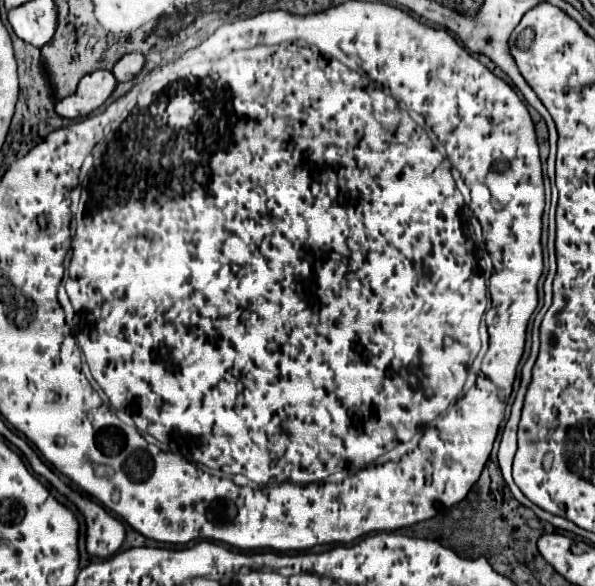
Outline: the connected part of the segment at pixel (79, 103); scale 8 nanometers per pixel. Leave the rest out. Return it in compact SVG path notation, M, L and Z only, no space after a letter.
M96 70L80 80L78 90L56 104L62 118L82 118L100 108L116 88L116 78L110 70Z

